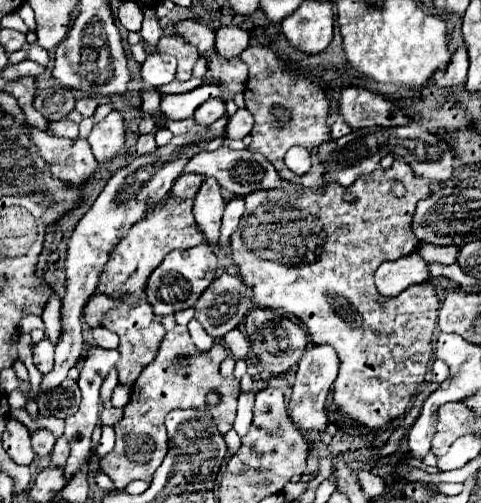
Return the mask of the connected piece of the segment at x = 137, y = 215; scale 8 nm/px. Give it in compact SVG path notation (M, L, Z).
M229 116L219 118L211 126L199 126L195 124L187 134L173 136L171 142L165 146L157 146L153 154L137 156L129 166L117 170L95 204L89 208L89 212L83 216L83 220L77 224L71 240L69 240L69 250L67 250L67 260L65 260L65 274L67 274L67 294L63 298L63 334L61 334L61 344L55 345L55 366L49 374L43 376L41 382L41 392L51 390L59 386L65 378L67 372L77 366L81 358L85 358L87 352L87 342L83 338L83 328L81 328L81 312L85 304L89 302L91 294L97 288L97 278L99 272L103 270L113 246L125 236L125 230L133 226L133 222L141 220L141 214L145 214L145 206L149 202L157 202L157 198L165 198L169 194L173 182L183 174L185 164L199 152L203 150L217 150L223 146L223 140L227 136L227 122Z

